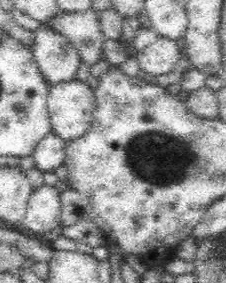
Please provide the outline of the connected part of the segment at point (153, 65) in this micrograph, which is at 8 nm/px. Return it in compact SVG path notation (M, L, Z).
M159 37L144 49L134 51L132 57L138 62L140 70L158 76L171 73L179 59L178 53L172 40Z

